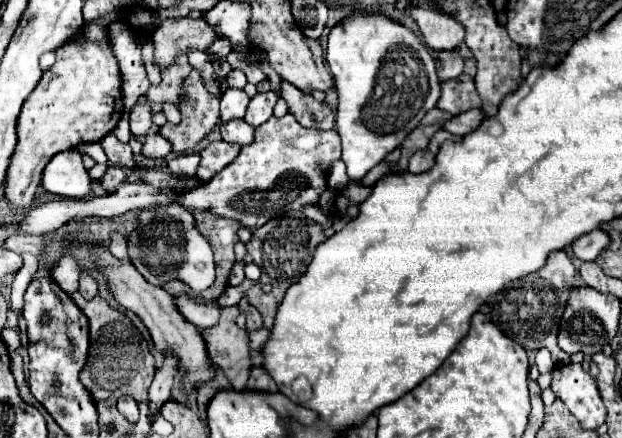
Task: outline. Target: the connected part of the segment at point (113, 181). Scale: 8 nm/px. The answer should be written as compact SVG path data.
M108 166L104 176L98 180L106 192L114 192L122 182L126 180L126 174L120 166Z

